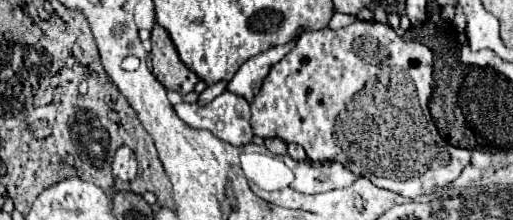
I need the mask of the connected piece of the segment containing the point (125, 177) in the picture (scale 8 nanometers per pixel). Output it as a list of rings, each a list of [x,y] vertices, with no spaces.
[[[119,147],[113,159],[113,177],[123,183],[133,183],[137,177],[137,161],[129,147]]]

